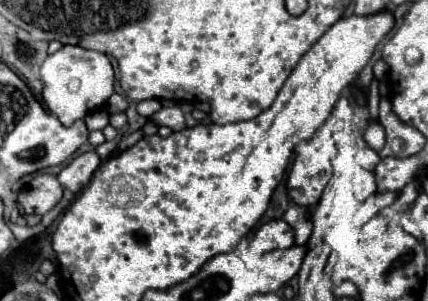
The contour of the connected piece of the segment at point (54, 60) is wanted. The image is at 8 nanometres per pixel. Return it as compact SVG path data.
M63 45L57 53L49 55L43 65L41 65L41 79L45 83L43 89L43 99L47 103L47 107L51 109L53 115L57 115L57 119L61 119L61 123L65 125L73 125L77 119L83 119L91 109L103 107L107 103L107 99L113 95L113 83L115 83L115 71L113 65L109 61L109 57L105 53L99 51L91 51L79 45Z

